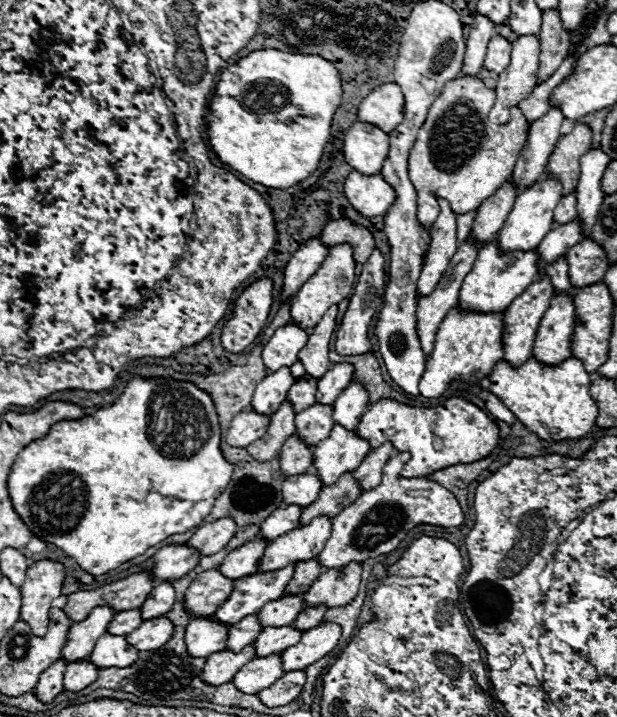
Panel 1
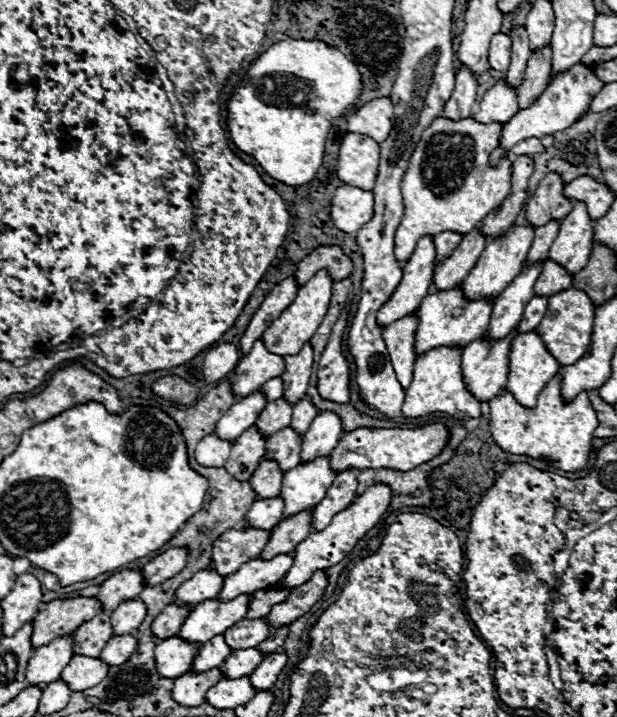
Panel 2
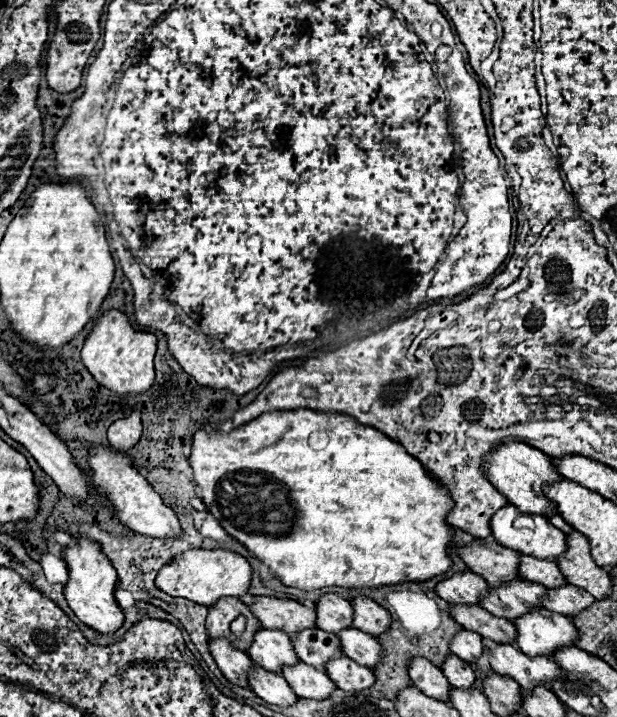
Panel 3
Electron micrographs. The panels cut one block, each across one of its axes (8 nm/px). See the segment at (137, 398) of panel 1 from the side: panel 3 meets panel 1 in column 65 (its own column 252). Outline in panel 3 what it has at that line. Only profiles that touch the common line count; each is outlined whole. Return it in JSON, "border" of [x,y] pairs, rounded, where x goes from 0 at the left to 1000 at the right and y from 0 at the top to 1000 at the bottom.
{"border":[[[457,572],[434,575],[418,580],[415,586],[376,600],[376,603],[334,603],[321,600],[314,605],[308,647],[314,653],[314,667],[327,681],[331,700],[337,714],[357,725],[363,739],[379,748],[389,759],[395,759],[415,778],[431,787],[464,817],[486,823],[512,823],[525,817],[554,817],[554,820],[616,820],[616,817],[642,817],[655,812],[687,812],[710,801],[720,801],[733,792],[733,781],[726,778],[726,767],[736,759],[736,734],[726,731],[726,717],[736,709],[736,697],[723,678],[716,678],[671,636],[658,630],[658,625],[626,605],[603,594],[580,591],[574,583],[561,577],[528,577],[509,572]]]}

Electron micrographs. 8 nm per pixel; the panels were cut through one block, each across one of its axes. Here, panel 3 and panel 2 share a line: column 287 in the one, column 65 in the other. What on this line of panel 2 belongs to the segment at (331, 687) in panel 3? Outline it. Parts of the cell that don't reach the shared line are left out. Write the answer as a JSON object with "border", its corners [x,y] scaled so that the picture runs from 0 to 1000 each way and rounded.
{"border":[[[120,915],[113,926],[100,934],[100,948],[113,954],[120,965],[149,960],[162,954],[175,943],[178,929],[172,929],[162,918],[143,918],[143,915]]]}

